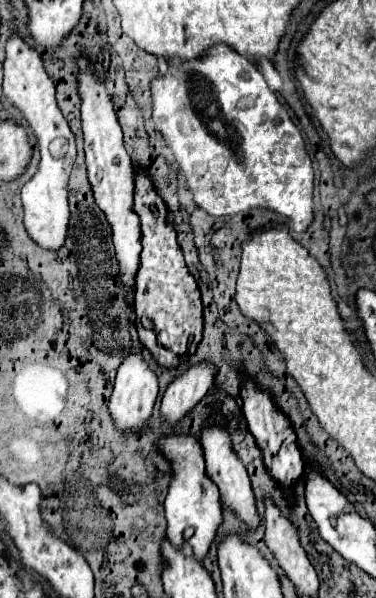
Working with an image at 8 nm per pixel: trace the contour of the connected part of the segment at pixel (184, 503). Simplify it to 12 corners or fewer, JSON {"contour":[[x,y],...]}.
{"contour":[[192,435],[154,445],[172,465],[166,535],[204,559],[222,523],[218,487]]}

